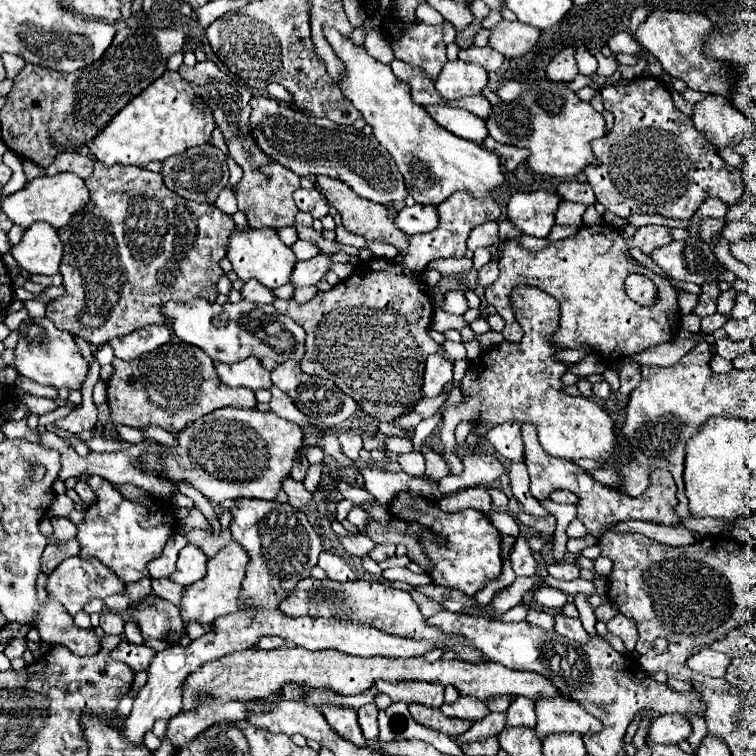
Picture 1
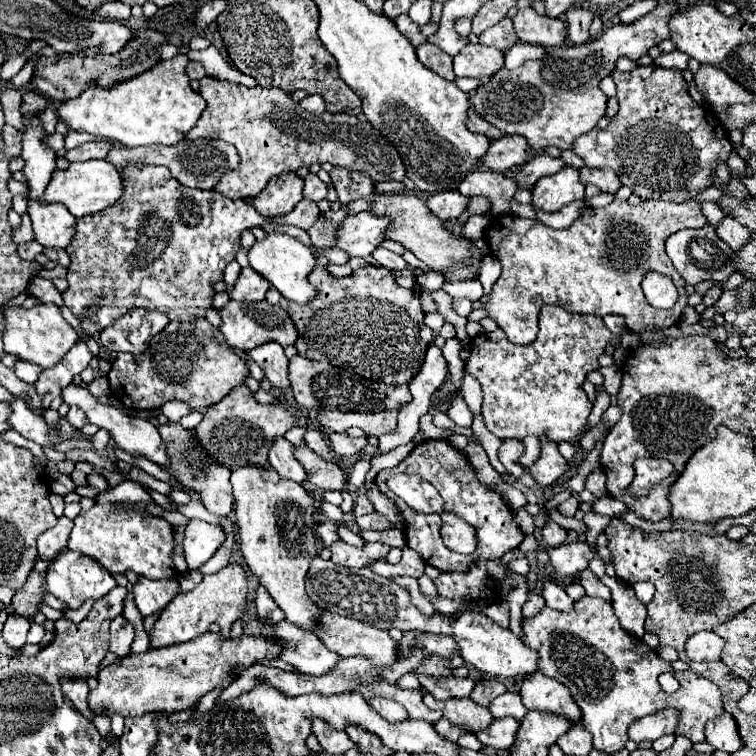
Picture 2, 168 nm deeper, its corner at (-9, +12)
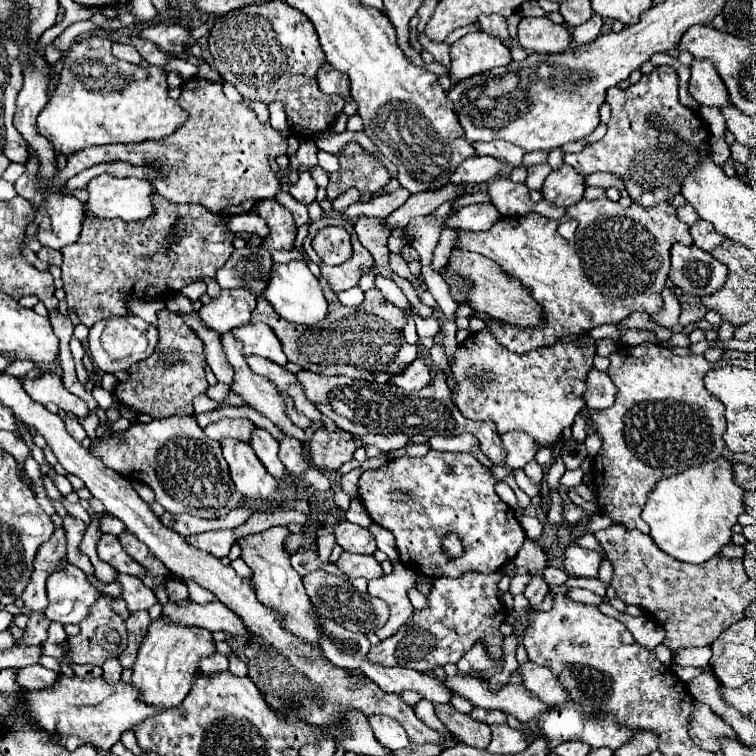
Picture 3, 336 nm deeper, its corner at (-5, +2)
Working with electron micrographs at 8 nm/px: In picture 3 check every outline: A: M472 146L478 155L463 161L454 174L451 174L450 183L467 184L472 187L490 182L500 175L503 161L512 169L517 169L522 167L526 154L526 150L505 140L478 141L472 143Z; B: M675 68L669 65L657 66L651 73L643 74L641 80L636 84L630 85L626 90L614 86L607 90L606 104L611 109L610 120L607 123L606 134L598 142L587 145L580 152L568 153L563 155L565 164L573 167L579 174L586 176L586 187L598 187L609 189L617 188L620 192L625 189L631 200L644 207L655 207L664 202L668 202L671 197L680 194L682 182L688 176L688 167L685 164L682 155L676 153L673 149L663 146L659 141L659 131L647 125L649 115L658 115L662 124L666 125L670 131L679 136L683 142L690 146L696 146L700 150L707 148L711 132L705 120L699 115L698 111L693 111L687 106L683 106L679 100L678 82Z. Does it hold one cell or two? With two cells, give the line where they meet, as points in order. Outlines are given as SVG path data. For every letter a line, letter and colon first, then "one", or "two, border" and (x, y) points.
A: two, border (477, 155), (490, 155), (502, 161)
B: two, border (586, 177), (594, 171), (611, 171), (622, 181), (625, 188)

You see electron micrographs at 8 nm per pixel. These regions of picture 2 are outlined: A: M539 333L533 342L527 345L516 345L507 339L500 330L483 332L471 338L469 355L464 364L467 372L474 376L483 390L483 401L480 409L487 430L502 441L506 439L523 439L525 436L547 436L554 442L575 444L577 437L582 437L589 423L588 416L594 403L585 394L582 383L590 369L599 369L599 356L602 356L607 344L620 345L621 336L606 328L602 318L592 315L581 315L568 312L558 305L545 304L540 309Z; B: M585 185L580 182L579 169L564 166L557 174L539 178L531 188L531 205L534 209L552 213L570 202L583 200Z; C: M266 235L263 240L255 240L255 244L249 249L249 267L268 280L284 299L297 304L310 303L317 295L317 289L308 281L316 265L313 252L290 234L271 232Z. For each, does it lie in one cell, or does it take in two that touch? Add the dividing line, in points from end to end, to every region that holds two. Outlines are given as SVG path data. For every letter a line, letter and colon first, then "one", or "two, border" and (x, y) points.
A: one
B: one
C: one

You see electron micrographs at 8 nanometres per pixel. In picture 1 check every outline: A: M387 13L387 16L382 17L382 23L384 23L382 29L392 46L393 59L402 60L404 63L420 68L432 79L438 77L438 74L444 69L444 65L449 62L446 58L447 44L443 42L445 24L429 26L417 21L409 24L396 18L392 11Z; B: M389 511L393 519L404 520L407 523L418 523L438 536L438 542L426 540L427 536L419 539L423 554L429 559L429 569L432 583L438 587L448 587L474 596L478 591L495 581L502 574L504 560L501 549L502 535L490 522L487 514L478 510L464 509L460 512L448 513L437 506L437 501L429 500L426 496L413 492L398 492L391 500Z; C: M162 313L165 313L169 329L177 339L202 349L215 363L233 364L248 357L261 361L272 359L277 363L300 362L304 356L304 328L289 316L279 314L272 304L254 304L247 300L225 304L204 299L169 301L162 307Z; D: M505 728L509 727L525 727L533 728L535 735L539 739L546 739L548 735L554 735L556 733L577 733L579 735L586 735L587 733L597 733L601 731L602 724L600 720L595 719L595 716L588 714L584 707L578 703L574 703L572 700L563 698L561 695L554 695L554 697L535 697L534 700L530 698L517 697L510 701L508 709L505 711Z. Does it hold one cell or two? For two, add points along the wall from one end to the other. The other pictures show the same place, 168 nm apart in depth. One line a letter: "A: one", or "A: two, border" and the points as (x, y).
A: one
B: one
C: one
D: two, border (534, 700), (536, 722), (533, 728)

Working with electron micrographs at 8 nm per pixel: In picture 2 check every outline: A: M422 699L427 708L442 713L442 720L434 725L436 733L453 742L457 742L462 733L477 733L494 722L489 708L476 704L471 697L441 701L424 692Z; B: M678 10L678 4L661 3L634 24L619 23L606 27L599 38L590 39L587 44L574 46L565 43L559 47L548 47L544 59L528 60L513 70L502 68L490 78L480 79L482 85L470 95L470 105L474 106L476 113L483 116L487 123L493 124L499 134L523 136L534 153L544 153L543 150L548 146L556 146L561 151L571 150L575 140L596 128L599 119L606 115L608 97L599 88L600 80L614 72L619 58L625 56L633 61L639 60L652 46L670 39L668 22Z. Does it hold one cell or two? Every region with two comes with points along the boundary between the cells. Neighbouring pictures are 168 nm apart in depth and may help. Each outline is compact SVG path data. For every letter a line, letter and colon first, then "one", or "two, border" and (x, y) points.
A: two, border (442, 718), (444, 717), (451, 723), (464, 727), (469, 731)
B: one

